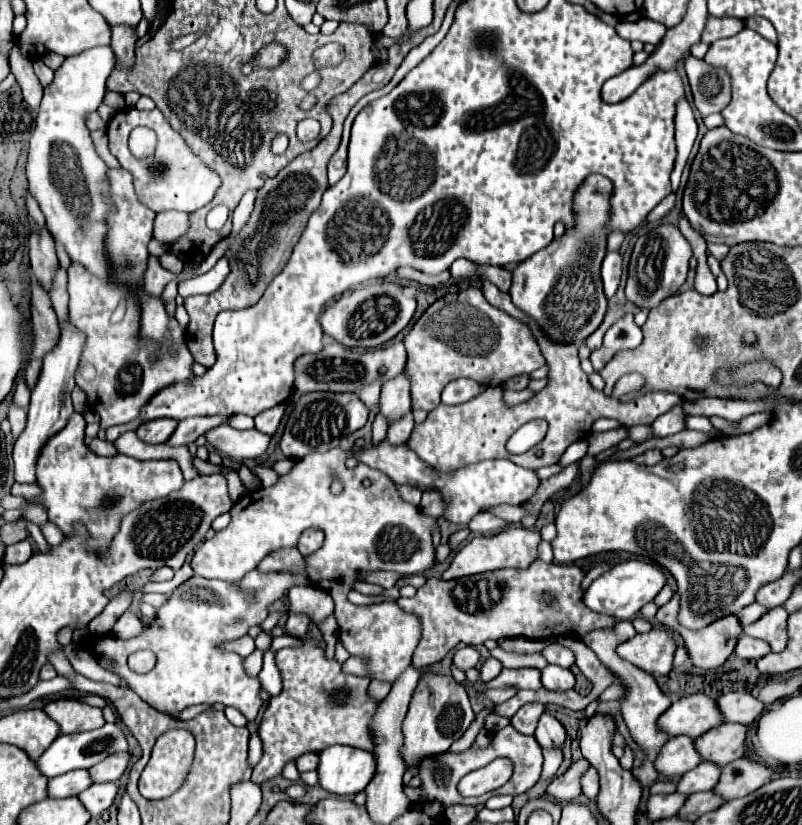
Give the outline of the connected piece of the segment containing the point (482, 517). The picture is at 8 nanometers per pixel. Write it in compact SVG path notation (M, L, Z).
M477 513L471 521L469 521L469 529L471 531L479 531L479 533L485 533L485 531L495 531L495 529L503 529L507 523L493 517L491 513Z

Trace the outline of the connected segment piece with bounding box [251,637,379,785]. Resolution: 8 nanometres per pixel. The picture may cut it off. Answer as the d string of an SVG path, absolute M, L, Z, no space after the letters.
M305 637L299 647L281 649L275 659L283 675L283 691L269 699L259 725L263 757L253 769L253 783L263 785L269 779L281 777L289 761L295 763L301 755L321 753L331 745L349 745L369 751L375 747L371 723L379 701L367 693L369 677L343 673L341 663L327 659L325 649L311 637Z

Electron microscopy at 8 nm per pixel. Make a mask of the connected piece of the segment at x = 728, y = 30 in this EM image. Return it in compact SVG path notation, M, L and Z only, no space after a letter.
M709 15L709 23L707 23L707 29L703 33L703 41L707 45L719 41L719 39L727 39L727 37L733 37L737 35L741 29L743 29L743 21L741 19L735 19L735 17L711 17Z

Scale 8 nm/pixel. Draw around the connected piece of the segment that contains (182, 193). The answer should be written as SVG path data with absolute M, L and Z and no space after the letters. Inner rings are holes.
M133 107L133 109L117 111L107 125L107 135L109 135L111 153L117 157L121 167L133 175L133 185L135 185L135 193L139 201L145 207L153 209L155 213L169 211L169 209L193 213L201 209L203 205L207 205L217 193L219 183L221 183L217 171L211 171L211 167L207 167L187 147L187 143L183 143L183 137L173 127L169 127L167 119L163 117L159 109L139 111ZM139 125L145 125L157 133L157 149L155 149L155 155L149 159L135 159L133 153L129 151L129 135Z

